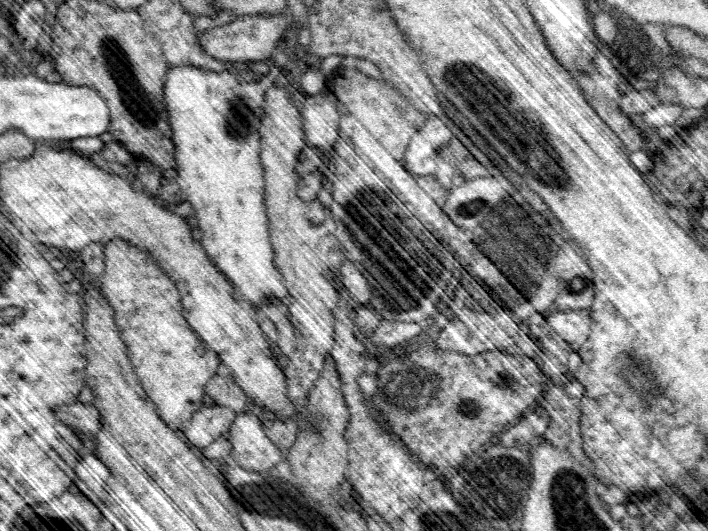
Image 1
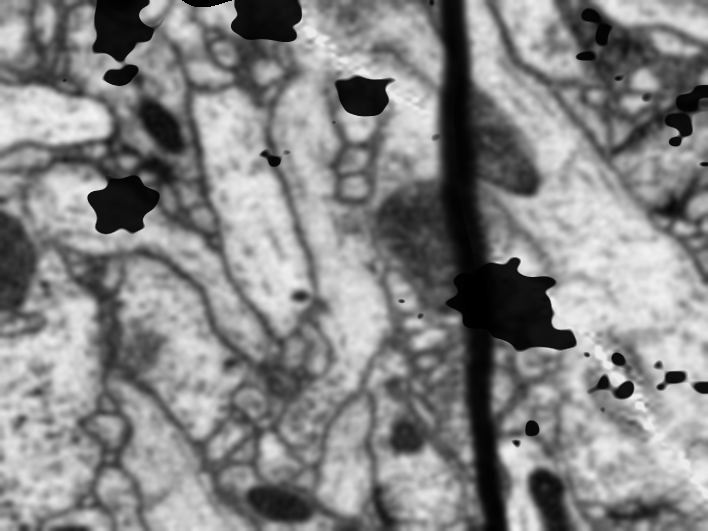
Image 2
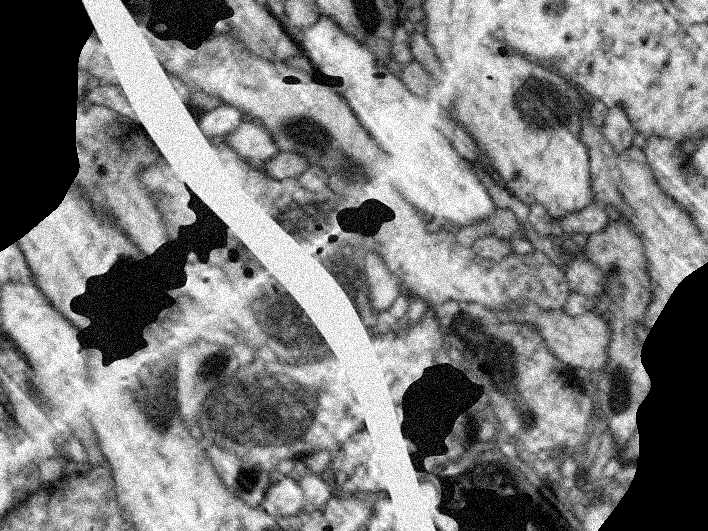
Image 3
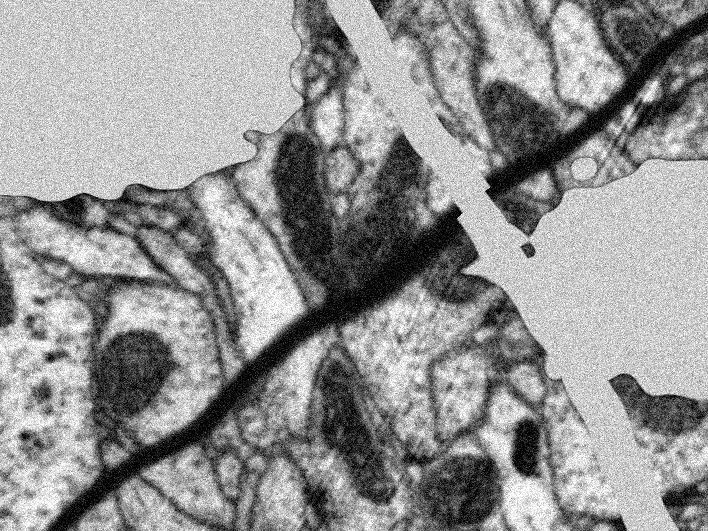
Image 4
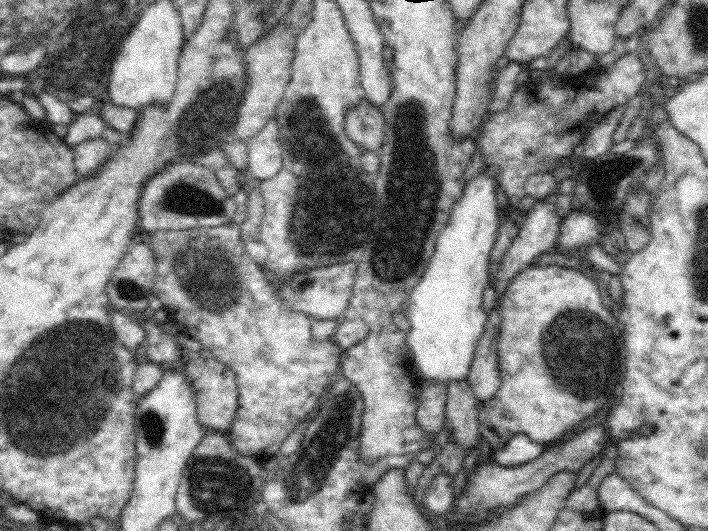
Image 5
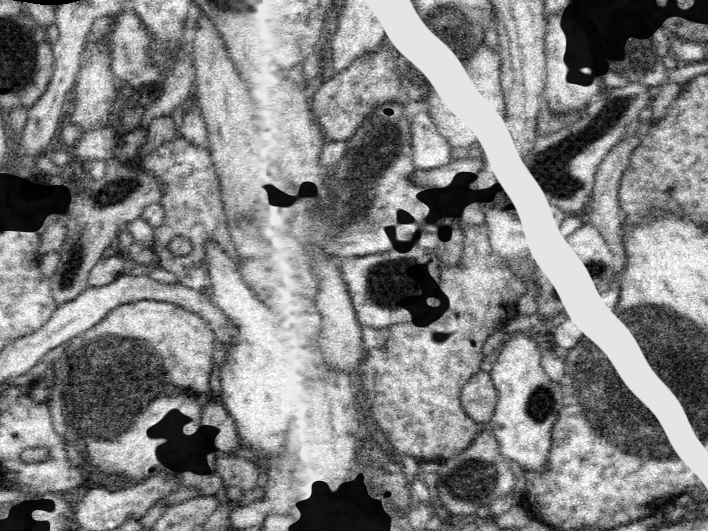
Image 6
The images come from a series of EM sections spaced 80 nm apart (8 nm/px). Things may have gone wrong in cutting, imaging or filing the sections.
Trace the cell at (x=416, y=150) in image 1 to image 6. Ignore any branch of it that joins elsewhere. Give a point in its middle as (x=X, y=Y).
(x=430, y=150)

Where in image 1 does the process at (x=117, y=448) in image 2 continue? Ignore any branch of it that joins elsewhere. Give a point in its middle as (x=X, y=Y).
(x=87, y=419)

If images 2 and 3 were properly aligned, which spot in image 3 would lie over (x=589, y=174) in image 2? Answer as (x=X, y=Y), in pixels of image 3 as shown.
(x=128, y=466)

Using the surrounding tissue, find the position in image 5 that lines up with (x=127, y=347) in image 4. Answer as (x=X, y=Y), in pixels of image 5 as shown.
(x=589, y=327)

